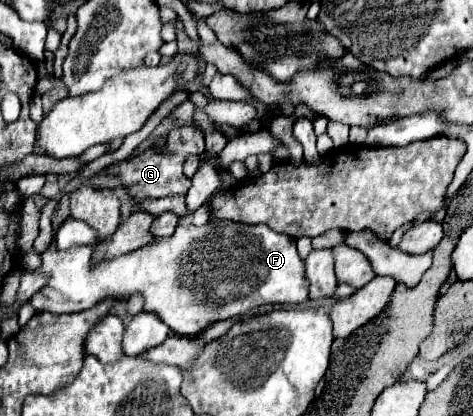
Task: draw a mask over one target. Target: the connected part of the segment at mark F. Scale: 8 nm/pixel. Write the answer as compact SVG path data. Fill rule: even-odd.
M220 219L202 227L184 221L178 223L174 235L154 239L142 249L96 265L92 265L92 247L76 245L68 253L56 253L52 241L42 253L38 271L50 275L46 291L50 289L54 295L42 295L38 291L30 303L36 311L76 313L104 299L126 301L132 295L142 295L142 311L158 315L176 335L196 337L212 323L240 317L260 305L306 301L308 281L304 277L304 261L296 251L296 241L272 231L268 225L240 223L240 229L244 233L220 229Z

